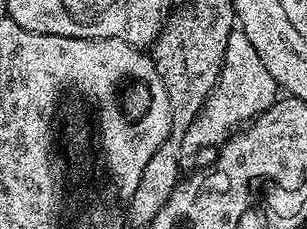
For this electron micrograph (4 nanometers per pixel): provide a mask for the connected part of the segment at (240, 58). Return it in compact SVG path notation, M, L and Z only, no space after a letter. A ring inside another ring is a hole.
M234 28L227 40L227 52L223 56L217 86L209 93L209 99L205 101L205 109L198 112L191 128L187 128L181 145L186 151L205 150L208 146L220 147L234 133L235 128L264 113L278 98L277 82L271 76L271 72L263 68L263 60L259 60L259 52L251 48L251 40L247 40L247 36L240 28Z

